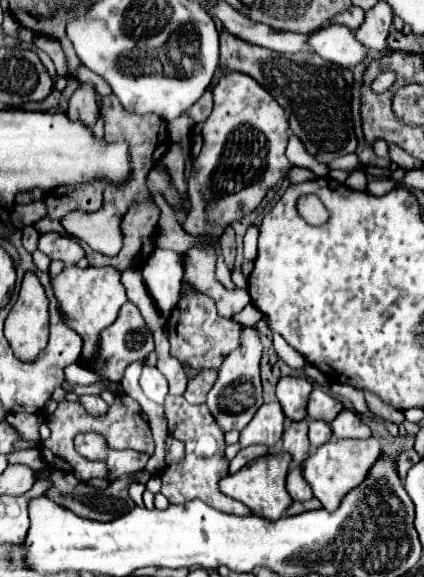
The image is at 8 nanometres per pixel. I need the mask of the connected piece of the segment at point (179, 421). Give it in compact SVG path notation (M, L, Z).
M167 395L163 409L165 409L165 417L169 421L169 435L185 443L185 457L177 463L165 465L165 469L161 471L161 481L163 481L161 493L169 499L169 503L181 505L181 503L187 503L193 499L201 499L207 505L211 505L219 511L231 513L231 515L241 515L241 517L251 515L251 511L243 503L239 503L219 491L217 483L229 473L229 461L225 459L223 431L217 427L207 405L191 405L183 397Z

